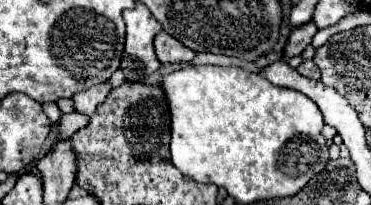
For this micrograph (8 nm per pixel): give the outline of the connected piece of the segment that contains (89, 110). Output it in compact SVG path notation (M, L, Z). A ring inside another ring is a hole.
M101 83L93 89L85 89L79 91L77 95L73 95L73 103L75 103L75 111L81 115L91 117L97 111L97 105L101 105L101 101L109 95L111 85L109 83Z

